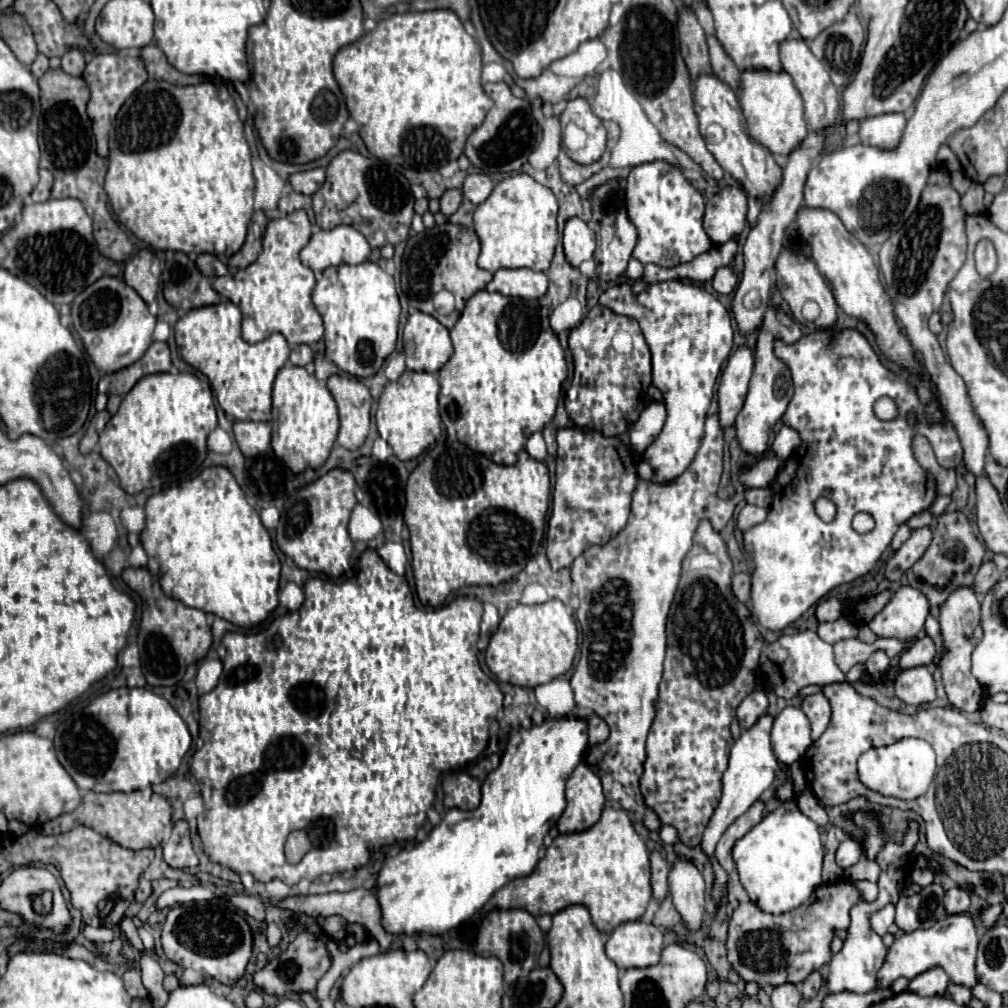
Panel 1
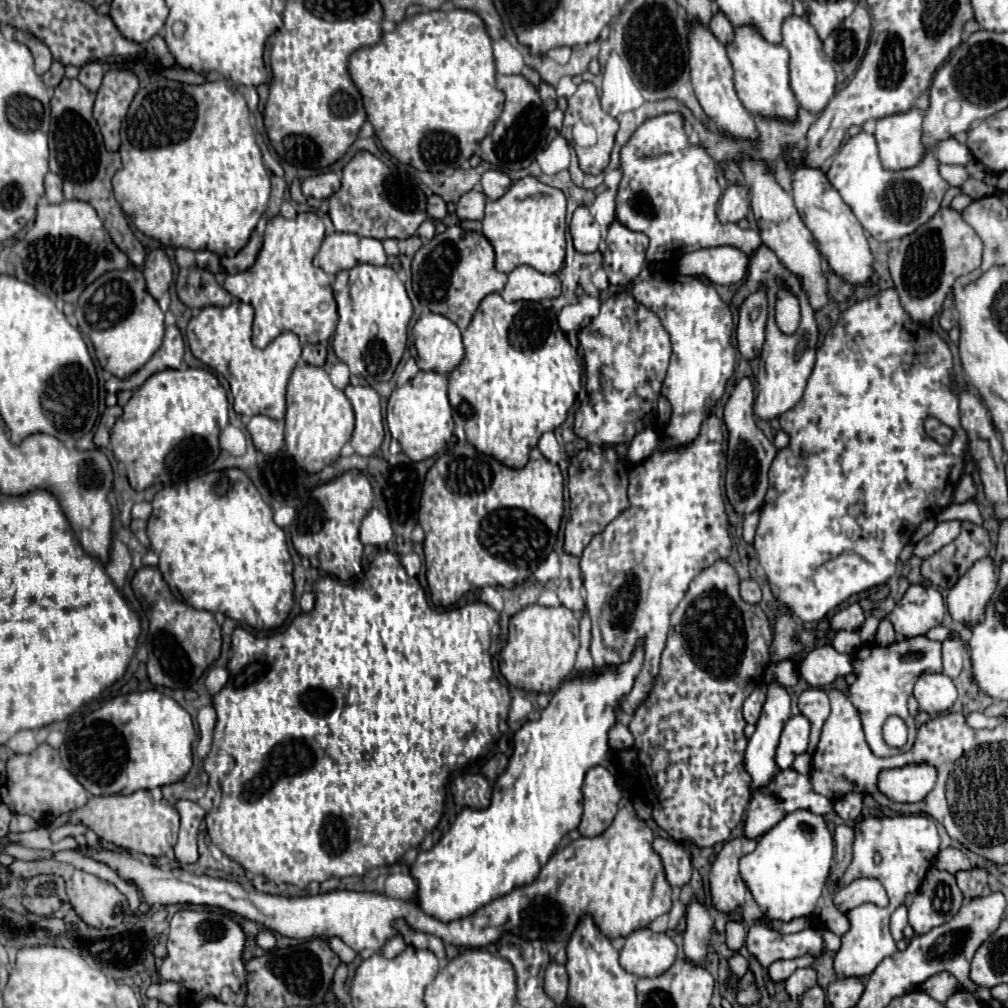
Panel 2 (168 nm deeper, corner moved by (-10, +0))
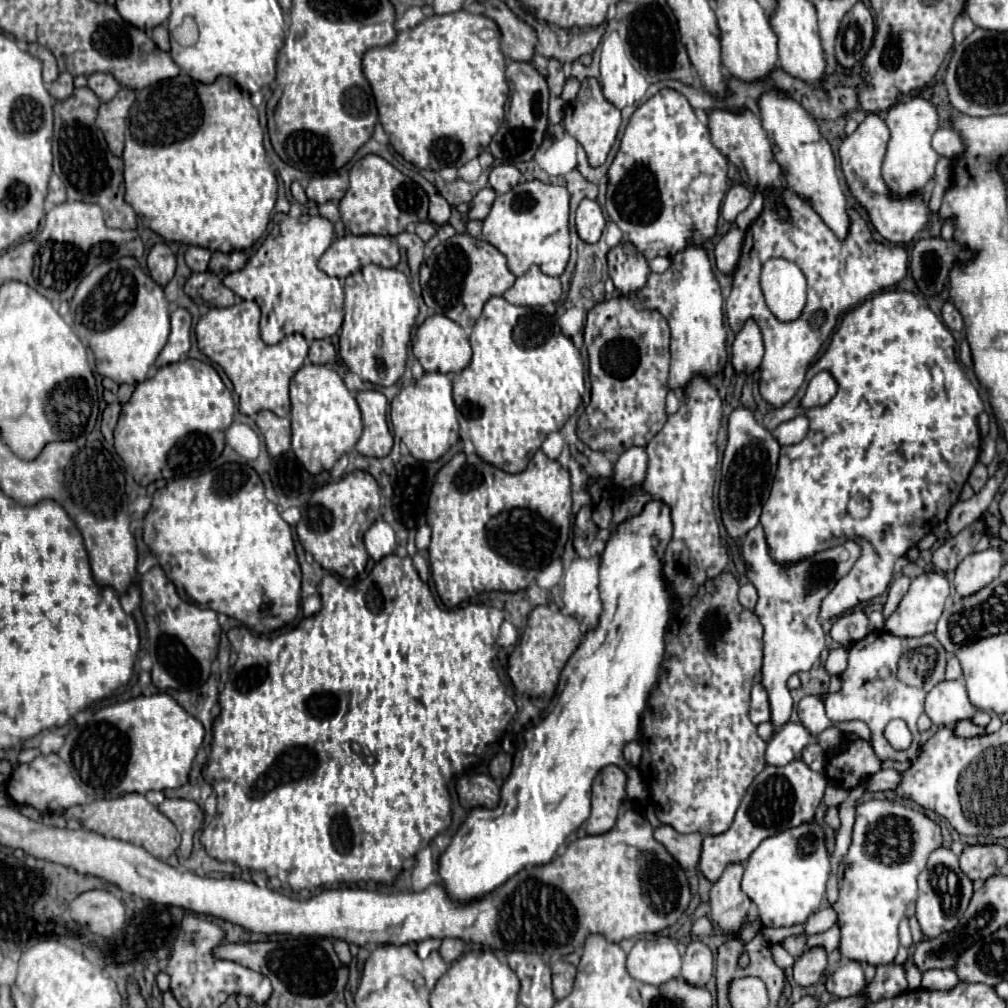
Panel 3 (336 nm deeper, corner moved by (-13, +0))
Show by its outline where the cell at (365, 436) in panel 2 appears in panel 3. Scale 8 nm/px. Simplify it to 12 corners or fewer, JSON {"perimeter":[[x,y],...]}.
{"perimeter":[[377,390],[357,394],[363,434],[355,450],[387,456],[393,436],[387,398]]}

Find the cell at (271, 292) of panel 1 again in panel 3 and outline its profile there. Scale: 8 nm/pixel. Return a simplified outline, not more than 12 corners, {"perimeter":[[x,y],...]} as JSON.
{"perimeter":[[321,216],[273,230],[223,284],[263,310],[261,338],[321,340],[343,324],[343,286],[317,268]]}

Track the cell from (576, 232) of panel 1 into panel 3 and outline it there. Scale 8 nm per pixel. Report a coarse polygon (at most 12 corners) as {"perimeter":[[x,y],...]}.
{"perimeter":[[595,200],[577,208],[579,238],[593,244],[601,238],[605,218]]}

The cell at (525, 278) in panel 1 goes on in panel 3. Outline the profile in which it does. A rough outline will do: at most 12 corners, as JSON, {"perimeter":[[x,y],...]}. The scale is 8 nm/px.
{"perimeter":[[531,266],[503,298],[545,306],[561,298],[561,282]]}

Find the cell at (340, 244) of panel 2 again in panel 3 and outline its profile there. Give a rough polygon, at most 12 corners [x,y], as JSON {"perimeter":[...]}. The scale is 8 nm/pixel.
{"perimeter":[[347,234],[319,268],[345,280],[367,264],[395,268],[399,244],[387,236]]}

